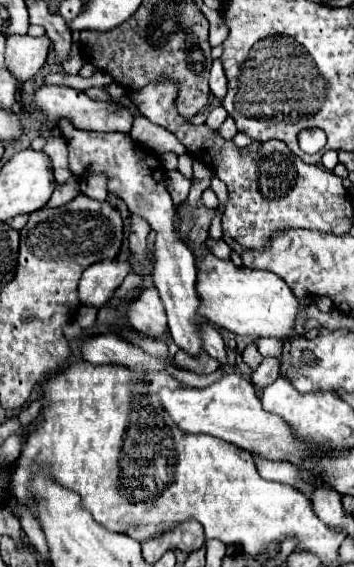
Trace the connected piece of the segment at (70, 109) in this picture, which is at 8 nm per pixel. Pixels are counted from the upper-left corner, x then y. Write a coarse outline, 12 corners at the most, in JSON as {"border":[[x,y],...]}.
{"border":[[67,86],[35,92],[49,122],[81,130],[131,132],[127,106],[93,100]]}

